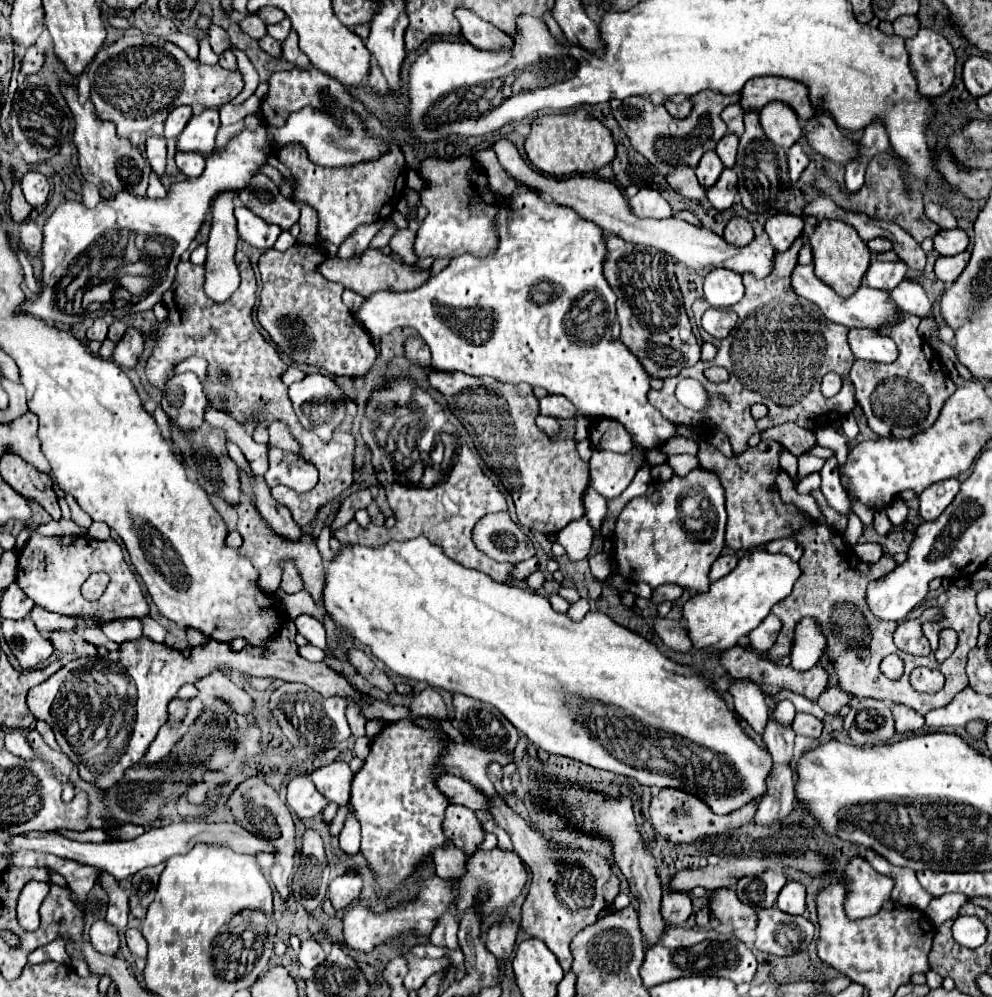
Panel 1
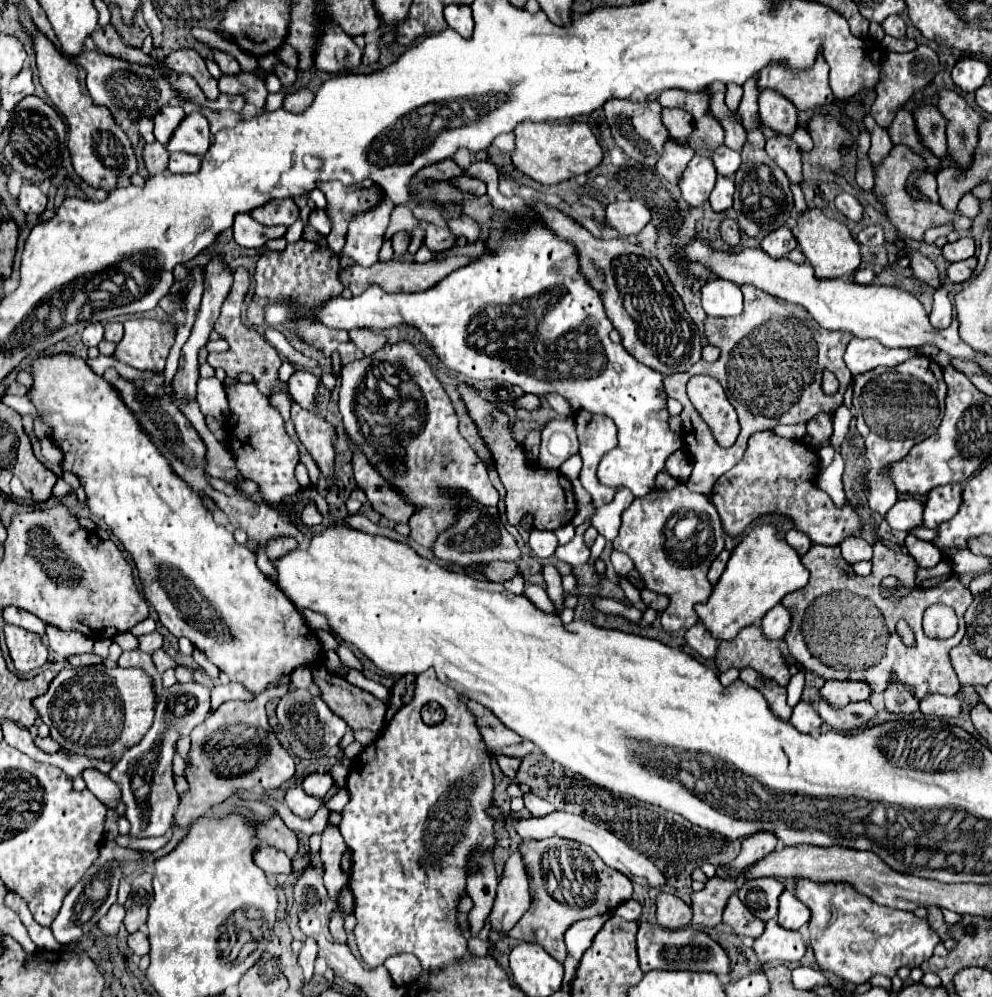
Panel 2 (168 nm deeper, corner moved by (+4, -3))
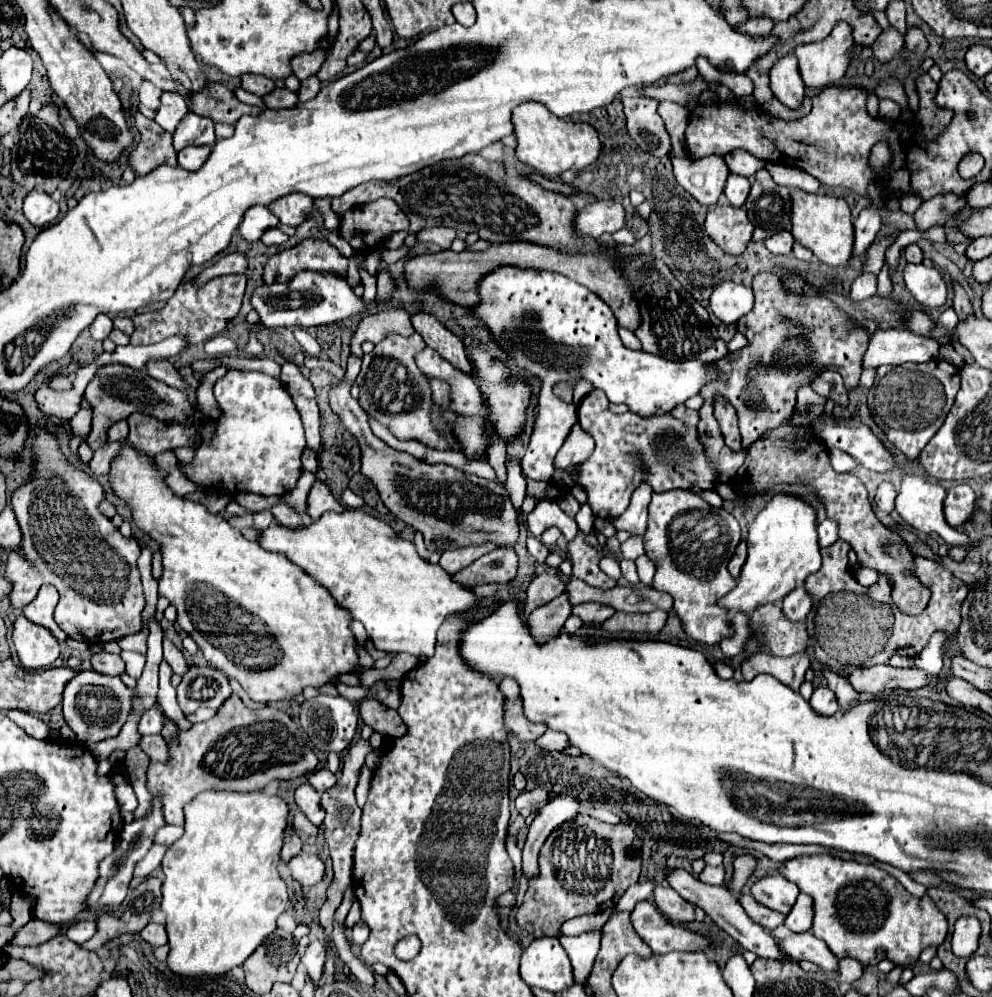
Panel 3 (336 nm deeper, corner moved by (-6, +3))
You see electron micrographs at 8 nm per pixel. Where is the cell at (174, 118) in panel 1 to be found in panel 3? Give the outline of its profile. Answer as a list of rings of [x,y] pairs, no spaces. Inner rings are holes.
[[[163,93],[161,95],[161,107],[155,115],[155,121],[169,133],[177,129],[181,119],[189,113],[185,99],[179,93]]]

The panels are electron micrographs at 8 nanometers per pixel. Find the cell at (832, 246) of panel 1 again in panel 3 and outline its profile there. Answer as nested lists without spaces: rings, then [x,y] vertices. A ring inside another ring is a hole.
[[[801,189],[791,191],[791,233],[807,249],[811,249],[827,265],[847,265],[853,253],[853,221],[845,199],[805,193]]]

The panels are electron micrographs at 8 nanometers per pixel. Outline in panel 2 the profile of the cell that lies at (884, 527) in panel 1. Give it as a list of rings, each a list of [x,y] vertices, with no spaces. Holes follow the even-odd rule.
[[[881,541],[873,545],[872,571],[867,577],[857,577],[853,573],[853,567],[843,559],[839,547],[813,545],[809,553],[801,557],[801,561],[811,571],[811,579],[803,589],[785,595],[781,603],[791,611],[791,629],[785,635],[785,643],[789,645],[789,653],[807,671],[813,671],[825,679],[865,679],[871,683],[873,693],[887,689],[889,673],[895,673],[903,683],[913,687],[919,699],[923,699],[927,693],[951,697],[959,691],[959,679],[949,663],[949,651],[965,635],[963,613],[971,605],[973,597],[955,575],[931,589],[923,589],[919,585],[909,587],[909,579],[917,577],[919,565],[911,555],[889,551]],[[887,575],[899,577],[899,583],[909,589],[899,603],[887,603],[879,595],[879,583]],[[935,603],[949,605],[957,613],[959,631],[949,639],[931,639],[923,633],[923,613]],[[901,617],[909,623],[915,635],[913,647],[905,645],[895,629],[895,623]],[[883,623],[889,631],[885,649]]]

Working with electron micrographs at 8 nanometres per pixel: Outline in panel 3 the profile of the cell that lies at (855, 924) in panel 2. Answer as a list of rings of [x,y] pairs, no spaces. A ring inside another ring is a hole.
[[[801,855],[791,861],[785,861],[781,873],[797,883],[797,887],[815,899],[815,917],[811,931],[827,943],[831,953],[839,959],[853,957],[867,965],[877,965],[883,959],[893,961],[895,965],[913,965],[919,961],[919,955],[927,947],[937,947],[947,937],[947,921],[943,913],[929,901],[925,895],[923,899],[913,897],[895,877],[887,871],[877,869],[875,865],[863,865],[857,861],[845,861],[833,855]]]

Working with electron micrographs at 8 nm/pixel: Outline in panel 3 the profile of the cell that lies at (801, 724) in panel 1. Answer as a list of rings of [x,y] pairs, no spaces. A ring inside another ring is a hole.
[[[817,687],[809,699],[809,705],[815,713],[819,713],[823,717],[831,717],[839,711],[837,699],[833,697],[833,691],[829,691],[829,687]]]

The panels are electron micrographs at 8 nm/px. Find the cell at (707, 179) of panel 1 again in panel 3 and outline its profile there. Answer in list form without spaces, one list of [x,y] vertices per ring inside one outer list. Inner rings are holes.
[[[707,155],[701,159],[673,159],[673,171],[677,183],[707,207],[717,203],[729,175],[721,155]]]

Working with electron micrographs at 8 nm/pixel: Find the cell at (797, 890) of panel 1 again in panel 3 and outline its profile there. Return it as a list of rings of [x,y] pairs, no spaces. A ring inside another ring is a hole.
[[[799,893],[793,909],[785,917],[785,927],[793,933],[809,931],[813,923],[813,899],[805,893]]]

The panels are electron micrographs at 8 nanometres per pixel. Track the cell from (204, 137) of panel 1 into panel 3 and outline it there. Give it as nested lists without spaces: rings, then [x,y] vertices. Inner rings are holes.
[[[187,113],[173,135],[173,147],[181,151],[189,145],[213,145],[215,143],[215,123],[209,117]]]

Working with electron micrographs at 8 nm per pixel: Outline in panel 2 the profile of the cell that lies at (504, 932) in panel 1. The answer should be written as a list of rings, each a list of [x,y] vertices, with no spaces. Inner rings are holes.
[[[513,851],[505,863],[503,877],[497,887],[497,899],[489,915],[491,927],[497,931],[509,931],[531,905],[529,881],[521,851]]]

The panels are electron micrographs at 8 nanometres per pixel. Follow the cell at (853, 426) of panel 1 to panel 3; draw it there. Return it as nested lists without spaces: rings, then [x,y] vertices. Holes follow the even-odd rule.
[[[877,329],[863,355],[863,369],[881,365],[903,365],[907,361],[921,363],[939,357],[941,343],[931,337],[917,337],[907,329]]]

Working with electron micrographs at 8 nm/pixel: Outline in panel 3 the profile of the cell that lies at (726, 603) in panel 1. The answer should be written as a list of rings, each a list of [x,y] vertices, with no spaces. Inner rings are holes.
[[[785,493],[775,495],[767,507],[757,515],[753,525],[749,527],[747,537],[747,561],[741,569],[737,585],[725,597],[717,601],[719,607],[727,611],[739,611],[751,615],[757,607],[775,603],[783,599],[783,613],[789,621],[805,621],[811,611],[811,597],[805,593],[803,581],[821,569],[821,553],[817,545],[817,529],[815,529],[815,511]]]

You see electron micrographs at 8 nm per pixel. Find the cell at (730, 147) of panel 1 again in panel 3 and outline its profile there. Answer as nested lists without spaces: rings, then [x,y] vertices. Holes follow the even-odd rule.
[[[737,149],[737,151],[731,151],[725,155],[725,163],[729,167],[731,173],[735,175],[743,175],[743,177],[753,177],[755,171],[759,171],[761,167],[765,167],[765,163],[761,159],[757,159],[755,155],[743,151],[743,149]]]

